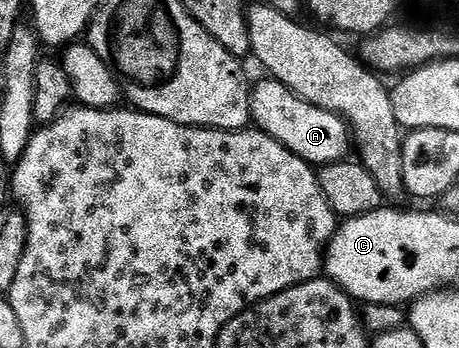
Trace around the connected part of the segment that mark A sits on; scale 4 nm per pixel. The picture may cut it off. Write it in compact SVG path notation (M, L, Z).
M265 79L250 91L250 116L253 124L267 133L276 143L288 147L300 159L315 167L341 161L352 149L350 126L332 111L324 111L304 99L300 99L288 87L273 79Z

